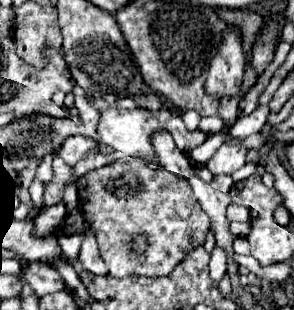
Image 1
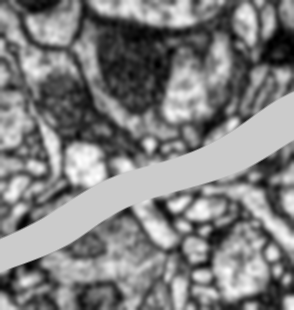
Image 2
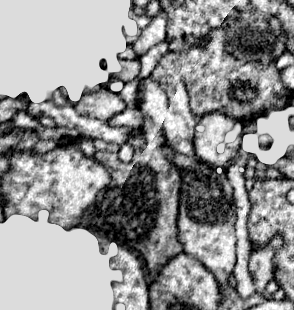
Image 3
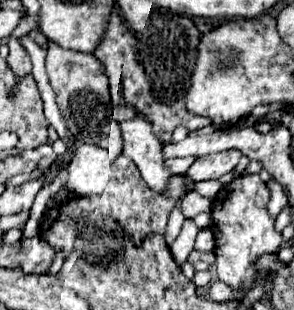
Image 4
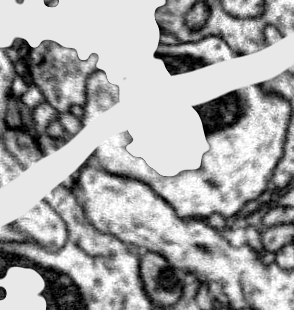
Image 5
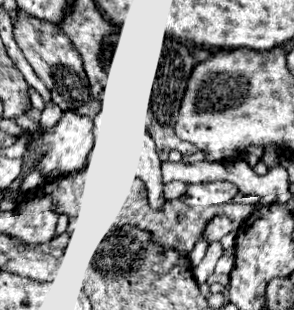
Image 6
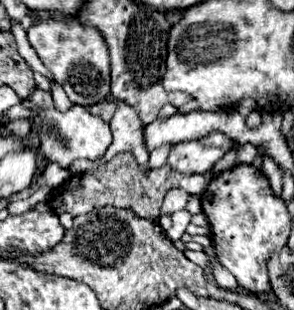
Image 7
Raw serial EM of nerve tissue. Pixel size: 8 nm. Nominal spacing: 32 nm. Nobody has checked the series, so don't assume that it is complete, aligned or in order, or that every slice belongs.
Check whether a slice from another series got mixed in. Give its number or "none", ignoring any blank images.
5

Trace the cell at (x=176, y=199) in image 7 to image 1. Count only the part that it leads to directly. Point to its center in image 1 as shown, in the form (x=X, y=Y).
(x=235, y=212)

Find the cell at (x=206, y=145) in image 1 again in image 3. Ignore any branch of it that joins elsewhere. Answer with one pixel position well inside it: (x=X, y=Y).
(x=131, y=117)

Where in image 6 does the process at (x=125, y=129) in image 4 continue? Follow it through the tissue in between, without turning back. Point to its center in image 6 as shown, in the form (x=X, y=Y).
(x=146, y=162)

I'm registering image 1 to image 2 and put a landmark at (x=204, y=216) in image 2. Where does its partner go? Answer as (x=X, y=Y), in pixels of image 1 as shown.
(x=223, y=169)

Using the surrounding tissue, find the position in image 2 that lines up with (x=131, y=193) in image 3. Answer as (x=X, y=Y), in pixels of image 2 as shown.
(x=130, y=77)

